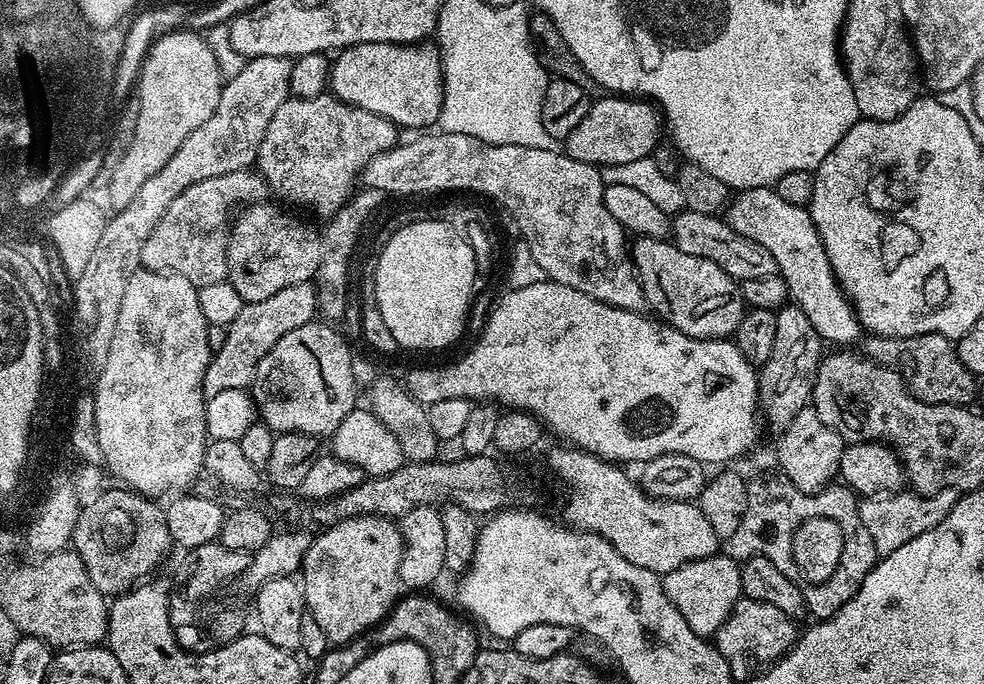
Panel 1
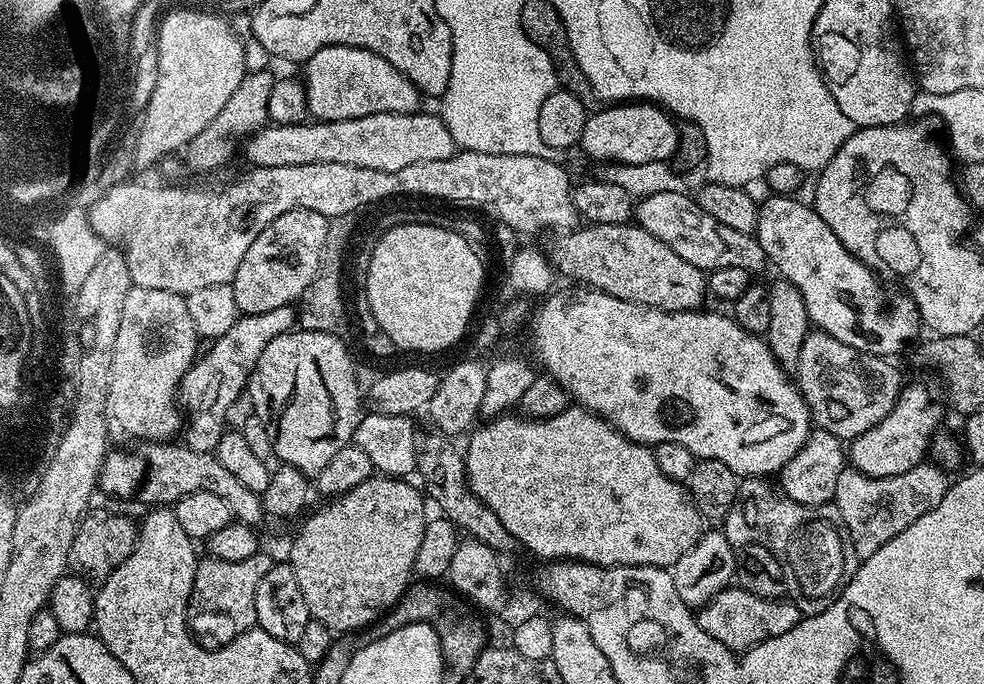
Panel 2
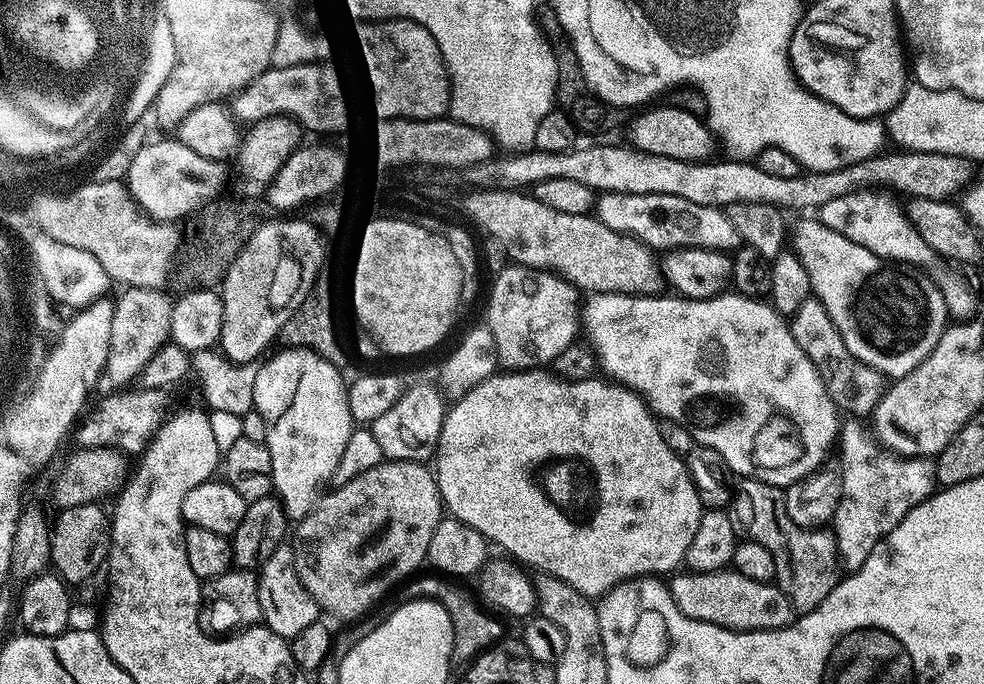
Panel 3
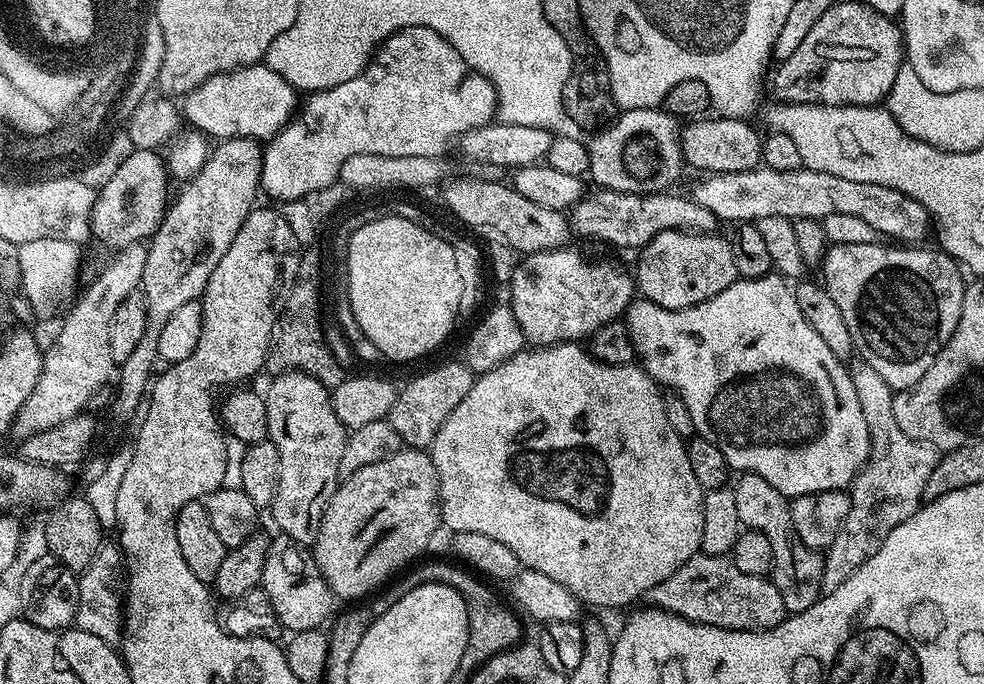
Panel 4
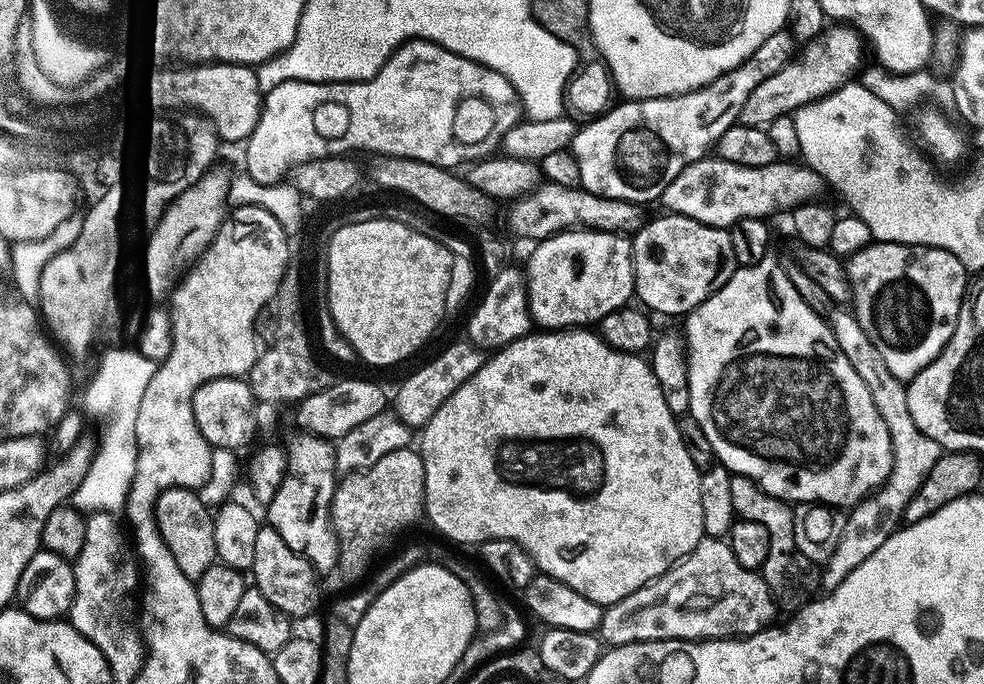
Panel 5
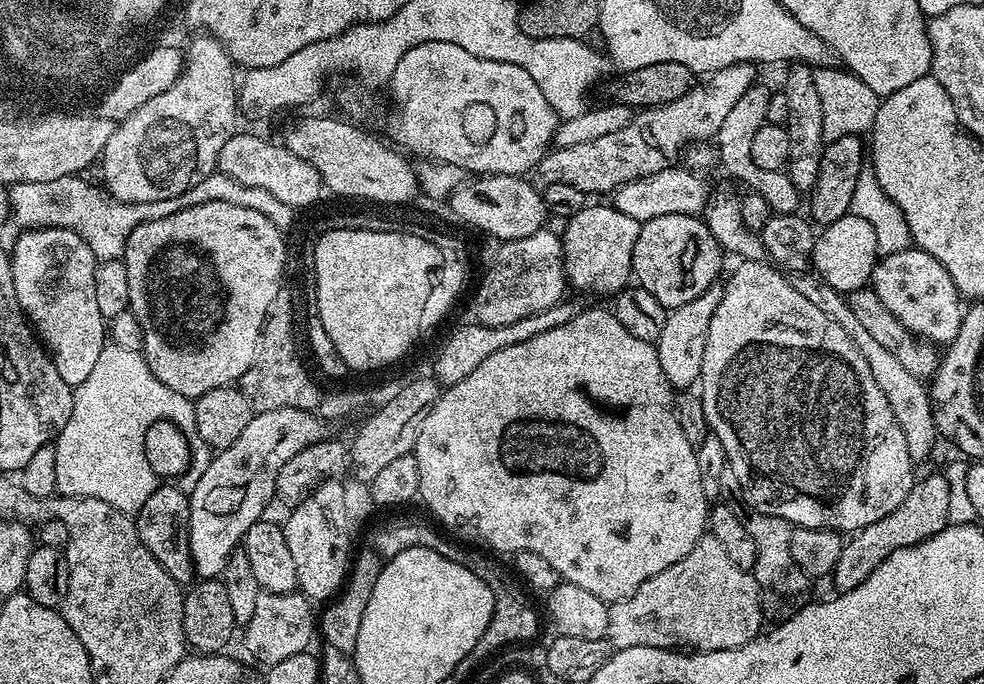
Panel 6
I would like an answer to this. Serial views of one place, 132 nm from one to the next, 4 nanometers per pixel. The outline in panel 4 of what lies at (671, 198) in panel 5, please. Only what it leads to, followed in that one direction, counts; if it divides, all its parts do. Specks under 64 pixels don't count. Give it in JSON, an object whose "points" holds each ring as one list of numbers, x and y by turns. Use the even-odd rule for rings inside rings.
{"points":[[763,166,752,168,748,172,714,172,699,177,701,180,690,190,691,199,698,206,706,206,717,221,736,220,735,222,755,222,762,218,781,216,787,220,818,220,830,214,854,214,854,218,862,218,862,222,874,226,881,237,894,242,920,242,924,235,930,232,930,217,926,206,906,194,893,188,878,186,870,182,854,182,850,178,838,178,838,174,826,174,809,168,798,170,770,170]]}

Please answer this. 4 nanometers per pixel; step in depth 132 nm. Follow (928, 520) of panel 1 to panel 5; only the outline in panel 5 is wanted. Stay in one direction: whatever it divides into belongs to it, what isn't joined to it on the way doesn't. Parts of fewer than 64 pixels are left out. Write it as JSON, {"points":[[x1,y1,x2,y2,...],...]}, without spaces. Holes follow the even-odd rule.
{"points":[[832,306,827,309,826,319,842,354,846,354,846,358,850,358,850,366,858,370,858,378,866,382,870,398,874,398,874,406,878,406,878,414,882,414,882,422,886,422,890,430,892,443,892,470,887,483,847,513,842,538,838,538,838,546,834,546,834,554,823,569,822,588,825,593,830,593,842,586,842,582,846,582,846,578,850,578,850,574,854,574,854,570,858,570,858,566,862,566,862,562,866,562,866,558,870,558,870,554,874,554,874,550,878,550,878,546,882,546,882,542,901,527,910,498,918,494,918,486,922,486,922,482,926,482,926,474,934,470,934,462,938,462,942,449,934,438,926,438,926,434,922,434,914,424,905,381,890,372,882,354,878,354,878,346,874,346,874,342,870,342,870,334,862,330,856,313,844,306]]}

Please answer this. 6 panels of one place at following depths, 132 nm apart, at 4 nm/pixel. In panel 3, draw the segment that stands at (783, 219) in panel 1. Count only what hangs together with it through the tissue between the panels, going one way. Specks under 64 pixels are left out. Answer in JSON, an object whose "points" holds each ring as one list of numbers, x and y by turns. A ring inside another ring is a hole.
{"points":[[818,218,797,222,796,229,790,232,790,248,798,262,806,266,812,296,826,306,826,314,830,314,830,322,834,322,838,334,842,334,846,350,850,350,854,358,866,362,866,366,874,366,874,370,883,372,885,377,899,378,910,374,910,370,914,370,914,366,922,363,930,350,938,346,938,338,942,338,945,328,949,327,948,307,940,287,927,271,911,264,884,260,866,250,866,246,858,246,858,242,850,242,850,238,842,238,838,230,830,230,830,226]]}

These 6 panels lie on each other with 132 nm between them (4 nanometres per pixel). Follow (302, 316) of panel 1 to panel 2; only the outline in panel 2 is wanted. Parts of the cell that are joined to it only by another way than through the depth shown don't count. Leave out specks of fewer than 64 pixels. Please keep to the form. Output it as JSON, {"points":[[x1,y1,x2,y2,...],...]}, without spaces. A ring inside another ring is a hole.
{"points":[[278,306,278,310,266,310,266,314,241,315,230,326,230,330,208,344,205,356,204,353,197,355,182,378,178,393,179,407,186,413,182,440,187,448,215,453,220,435,226,431,224,411,239,396,245,395,254,366,258,366,258,358,262,358,262,350,266,350,274,338,293,331,297,324,298,312,292,306]]}

